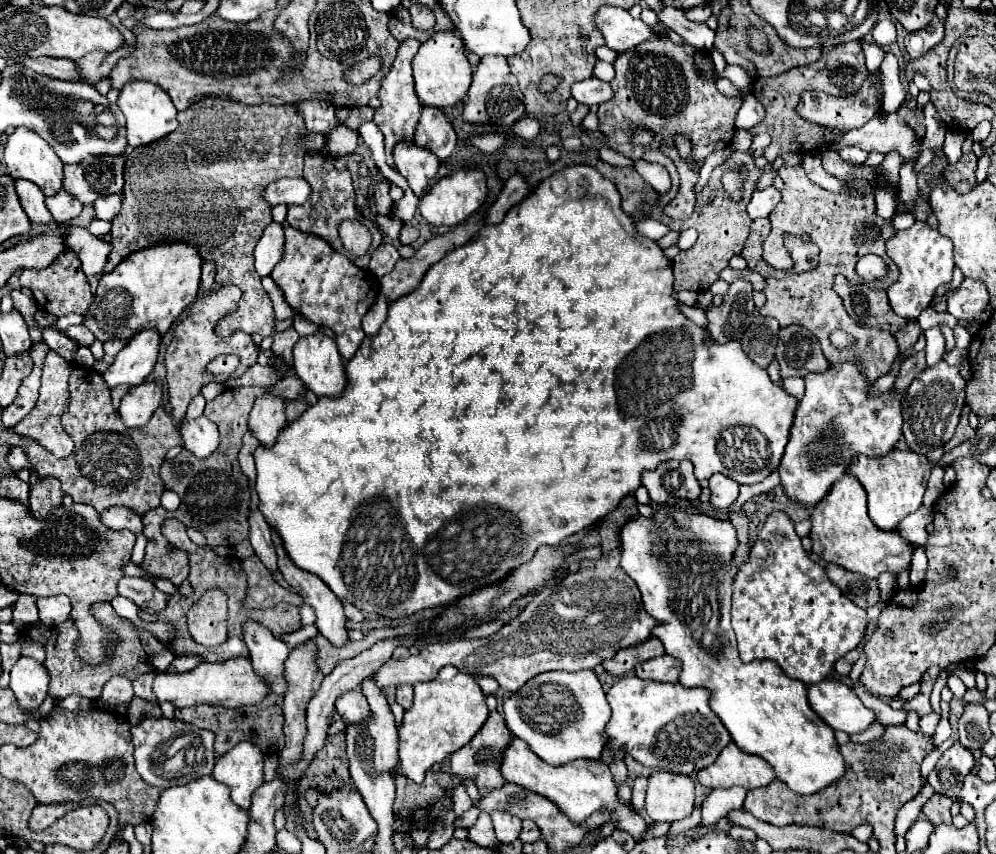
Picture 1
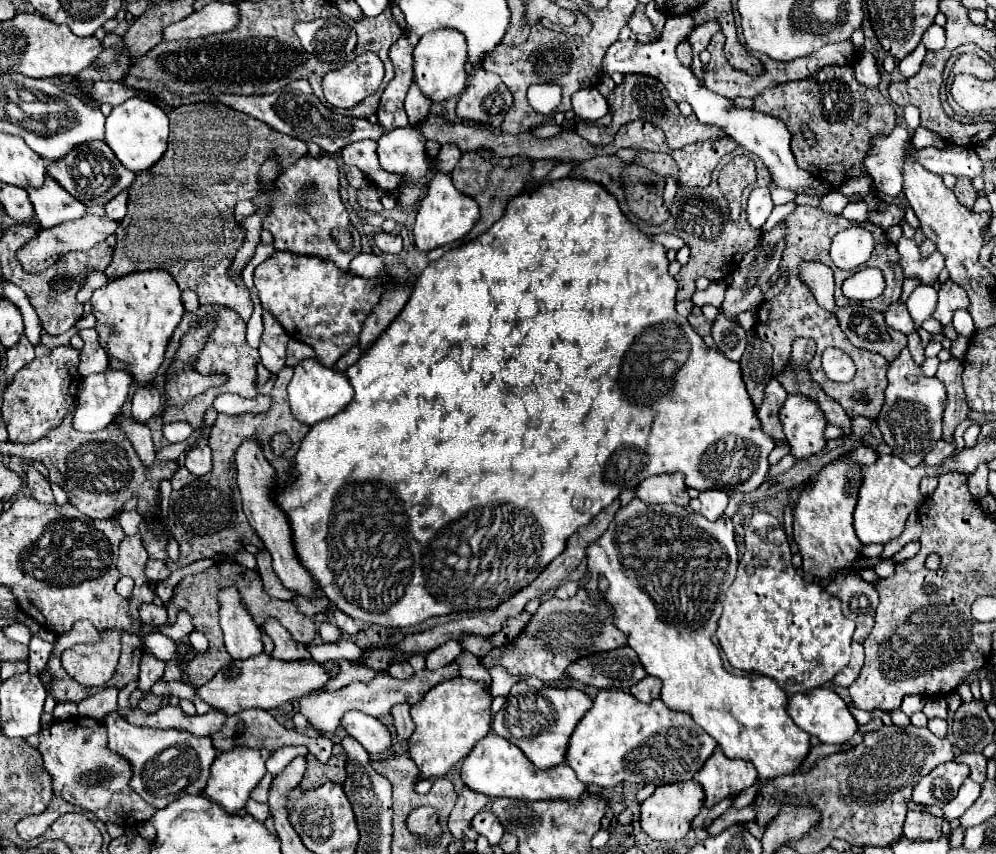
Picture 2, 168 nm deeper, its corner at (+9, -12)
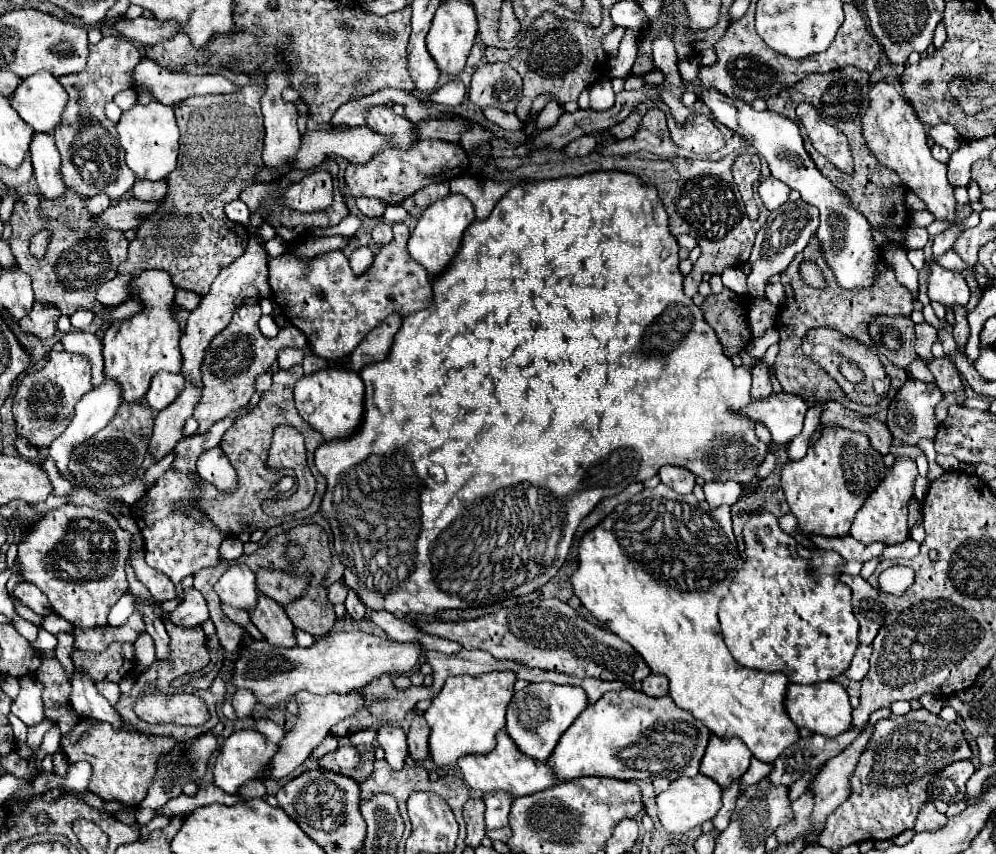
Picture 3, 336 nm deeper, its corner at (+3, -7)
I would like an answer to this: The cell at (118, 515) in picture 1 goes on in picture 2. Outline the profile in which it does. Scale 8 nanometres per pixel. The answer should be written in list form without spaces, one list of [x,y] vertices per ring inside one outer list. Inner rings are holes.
[[[123,512],[119,518],[119,524],[125,528],[125,534],[137,534],[139,532],[139,522],[143,520],[139,512]]]

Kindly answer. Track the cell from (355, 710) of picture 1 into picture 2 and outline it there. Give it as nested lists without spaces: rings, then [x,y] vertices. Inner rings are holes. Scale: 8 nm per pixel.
[[[347,712],[341,720],[341,726],[349,736],[363,744],[363,748],[371,754],[387,752],[393,744],[393,736],[385,724],[377,718],[363,714],[363,712]]]

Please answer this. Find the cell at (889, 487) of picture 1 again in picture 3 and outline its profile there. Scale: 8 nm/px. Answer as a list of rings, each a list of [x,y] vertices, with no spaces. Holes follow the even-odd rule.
[[[895,457],[893,467],[885,475],[885,479],[875,487],[875,491],[865,499],[863,507],[857,511],[851,537],[855,537],[861,543],[873,543],[873,541],[885,541],[889,545],[905,541],[907,535],[907,509],[913,495],[913,485],[917,479],[917,463],[911,457]]]

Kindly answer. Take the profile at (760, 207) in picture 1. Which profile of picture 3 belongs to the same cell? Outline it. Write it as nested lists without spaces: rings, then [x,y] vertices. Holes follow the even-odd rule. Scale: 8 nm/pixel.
[[[767,177],[759,183],[759,195],[761,195],[761,201],[763,205],[767,207],[767,211],[775,211],[777,207],[781,207],[787,199],[789,199],[789,187],[785,183],[781,183],[779,179],[773,179],[773,177]]]

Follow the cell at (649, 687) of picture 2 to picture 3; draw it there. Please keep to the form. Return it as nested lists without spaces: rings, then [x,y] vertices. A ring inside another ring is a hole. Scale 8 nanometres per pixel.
[[[651,673],[641,683],[641,691],[647,693],[647,695],[651,695],[651,697],[663,697],[663,695],[667,695],[667,687],[669,687],[669,681],[663,675],[655,675],[655,673]]]

